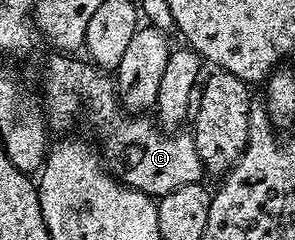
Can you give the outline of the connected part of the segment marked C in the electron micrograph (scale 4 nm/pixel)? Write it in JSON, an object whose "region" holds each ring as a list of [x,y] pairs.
{"region":[[[61,52],[50,53],[50,58],[41,66],[41,86],[45,89],[43,109],[48,121],[57,126],[65,126],[85,104],[85,114],[101,141],[99,153],[104,161],[106,170],[125,186],[135,188],[139,192],[159,200],[167,192],[175,192],[175,188],[183,188],[183,184],[201,182],[205,174],[205,165],[199,160],[199,152],[195,152],[195,140],[192,133],[166,132],[152,117],[134,116],[121,108],[115,93],[115,82],[106,71],[83,63],[77,56],[66,56]]]}

